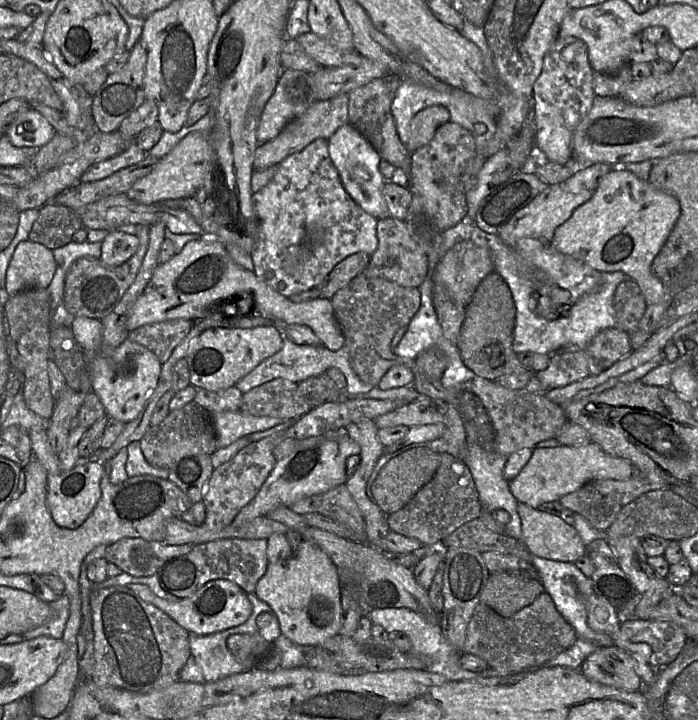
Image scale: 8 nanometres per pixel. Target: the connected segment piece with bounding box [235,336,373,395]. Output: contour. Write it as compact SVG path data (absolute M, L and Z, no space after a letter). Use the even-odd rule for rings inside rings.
M284 336L282 348L262 361L250 373L235 385L242 393L276 378L284 378L299 383L309 377L321 376L330 368L339 369L346 381L346 391L350 395L358 395L370 391L373 385L363 382L351 367L348 349L343 345L339 350L332 351L324 345L298 345Z

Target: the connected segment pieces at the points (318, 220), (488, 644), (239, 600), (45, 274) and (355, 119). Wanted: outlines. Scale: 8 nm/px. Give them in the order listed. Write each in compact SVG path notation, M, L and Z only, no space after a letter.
M323 138L314 140L301 152L287 157L276 165L276 172L273 178L265 187L253 194L252 200L260 223L258 239L250 254L253 261L253 271L261 280L283 296L291 297L292 295L318 287L332 269L348 256L359 252L364 252L371 256L377 248L378 238L376 227L378 219L365 212L345 191L339 173L330 158L327 140Z
M547 592L541 593L532 603L523 607L514 615L504 617L483 604L477 605L466 629L462 653L471 654L484 660L497 673L513 675L544 668L541 665L567 650L577 640L573 627L556 610L552 598Z
M226 579L209 581L193 595L178 602L169 602L155 596L145 585L129 584L125 587L132 590L144 601L162 610L186 631L196 635L214 634L239 626L248 619L252 610L248 594L236 583Z
M29 239L20 241L6 270L5 291L8 297L29 288L47 288L56 267L51 249Z
M386 75L352 90L348 94L348 120L374 147L382 159L408 172L410 179L411 154L399 139L391 112L392 101L400 83L401 79L398 76Z

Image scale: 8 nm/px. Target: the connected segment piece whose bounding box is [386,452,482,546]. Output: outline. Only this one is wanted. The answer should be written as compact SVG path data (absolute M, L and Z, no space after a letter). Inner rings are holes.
M443 452L440 465L430 481L398 511L386 516L390 531L418 540L422 546L438 546L458 527L480 516L482 507L470 470L453 455Z

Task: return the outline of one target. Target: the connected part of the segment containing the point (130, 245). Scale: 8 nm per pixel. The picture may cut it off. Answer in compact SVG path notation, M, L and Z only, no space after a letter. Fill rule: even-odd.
M109 231L102 242L100 260L108 266L119 266L130 259L137 251L139 239L136 234L122 231Z

